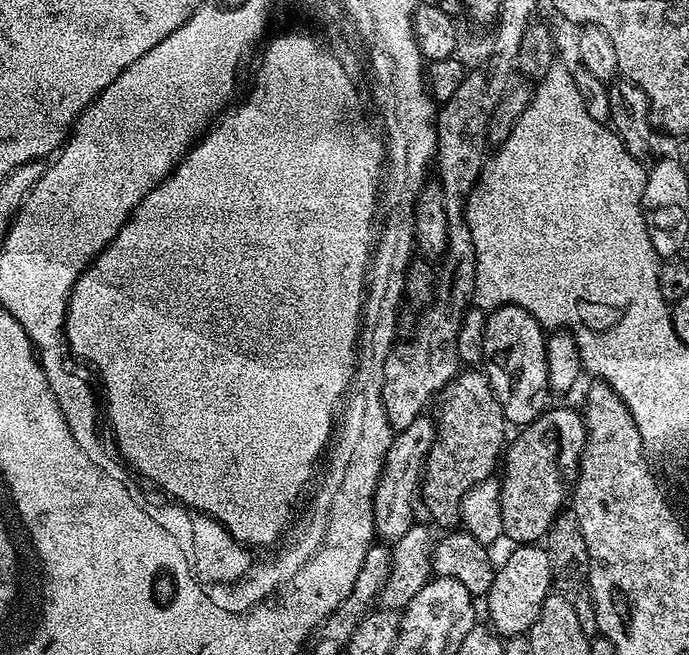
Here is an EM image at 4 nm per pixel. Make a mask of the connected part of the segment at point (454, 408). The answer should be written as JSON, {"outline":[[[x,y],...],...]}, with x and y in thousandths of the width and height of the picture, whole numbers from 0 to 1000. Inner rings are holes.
{"outline":[[[697,565],[663,566],[660,577],[631,606],[631,623],[633,667],[621,689],[621,701],[615,705],[612,737],[607,751],[612,759],[614,780],[617,776],[627,786],[626,798],[640,800],[644,809],[656,809],[668,800],[668,768],[673,756],[694,736],[710,731],[718,722],[714,719],[718,715],[721,719],[727,707],[729,692],[734,684],[734,666],[731,672],[734,643],[729,620],[711,589],[708,576]]]}

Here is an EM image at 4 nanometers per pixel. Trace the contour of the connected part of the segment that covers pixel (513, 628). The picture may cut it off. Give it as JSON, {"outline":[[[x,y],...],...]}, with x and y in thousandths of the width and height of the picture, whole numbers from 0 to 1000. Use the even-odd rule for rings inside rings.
{"outline":[[[756,831],[742,840],[743,850],[718,869],[716,892],[705,908],[713,957],[731,974],[762,969],[781,944],[790,915],[803,902],[798,852],[788,835]]]}

